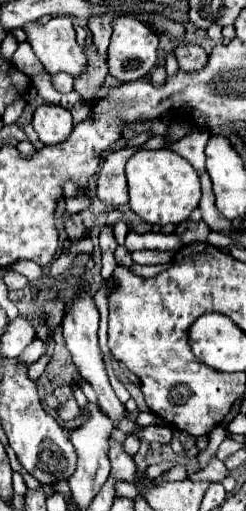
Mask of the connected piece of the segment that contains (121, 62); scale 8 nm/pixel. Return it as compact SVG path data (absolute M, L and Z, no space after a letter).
M119 16L111 22L111 26L113 26L113 34L111 34L111 44L107 52L109 74L121 82L139 80L151 74L151 70L157 64L157 50L159 50L157 34L151 28L145 28L145 24L141 24L141 20L133 16Z

